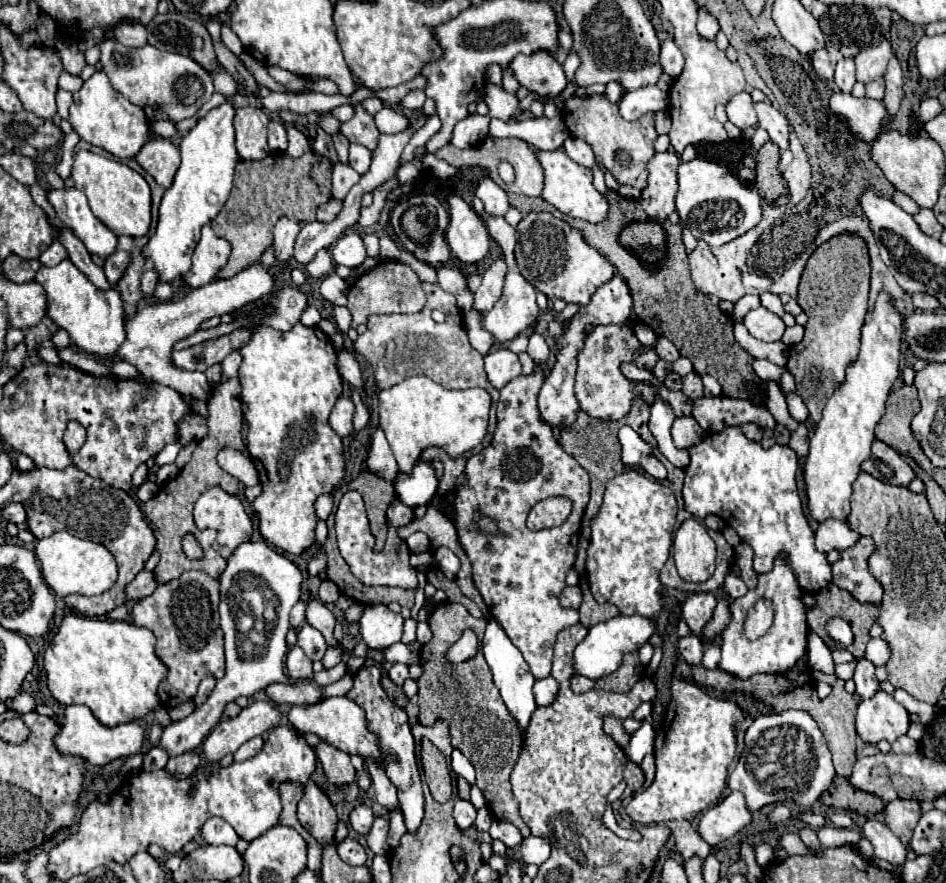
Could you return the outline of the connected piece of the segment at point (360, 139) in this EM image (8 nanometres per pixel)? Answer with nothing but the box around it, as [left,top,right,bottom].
[339,104,379,152]

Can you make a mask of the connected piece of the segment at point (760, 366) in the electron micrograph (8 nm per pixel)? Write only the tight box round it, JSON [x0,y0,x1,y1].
[753,360,787,382]

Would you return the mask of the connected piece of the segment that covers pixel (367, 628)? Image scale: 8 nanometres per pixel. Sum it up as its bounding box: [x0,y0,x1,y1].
[359,604,403,648]

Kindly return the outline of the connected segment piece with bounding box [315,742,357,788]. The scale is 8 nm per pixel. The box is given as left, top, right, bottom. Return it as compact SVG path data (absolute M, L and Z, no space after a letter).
M321 742L315 748L315 752L317 752L317 758L323 764L323 772L325 772L327 780L333 786L341 788L341 786L347 786L347 784L355 782L357 776L355 776L355 768L351 764L349 754L339 752L337 748L331 748L327 742Z

